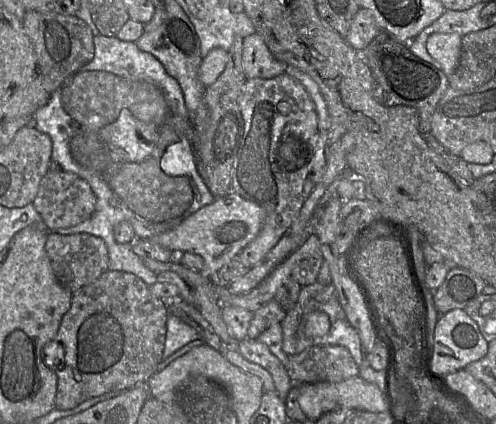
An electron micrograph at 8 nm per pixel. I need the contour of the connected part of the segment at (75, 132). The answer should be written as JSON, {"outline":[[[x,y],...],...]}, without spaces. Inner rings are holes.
{"outline":[[[98,34],[93,37],[93,43],[94,58],[69,75],[52,93],[49,101],[36,110],[31,120],[32,126],[52,140],[51,160],[58,163],[62,170],[86,180],[97,199],[90,218],[78,225],[48,230],[47,233],[90,233],[102,238],[109,253],[108,270],[132,273],[151,286],[157,282],[157,274],[144,265],[130,243],[118,243],[114,239],[114,226],[128,221],[136,238],[150,239],[179,225],[203,206],[213,203],[215,197],[197,169],[190,115],[178,81],[166,72],[155,56],[140,50],[135,42]]]}

